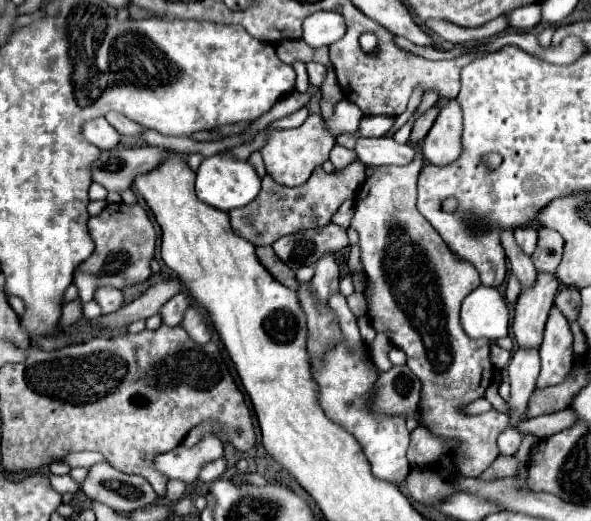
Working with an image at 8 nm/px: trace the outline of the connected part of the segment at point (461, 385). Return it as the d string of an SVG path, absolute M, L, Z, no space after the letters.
M418 152L414 160L406 166L376 166L372 176L364 182L356 196L354 216L350 226L360 236L360 258L366 268L366 276L374 282L372 296L372 314L370 322L376 332L386 332L390 342L396 348L404 350L408 356L408 368L422 380L422 424L428 426L434 434L442 438L456 438L460 442L458 452L464 452L464 458L454 458L454 454L444 454L438 464L432 468L442 478L452 478L456 474L482 474L500 454L496 438L506 428L508 416L496 410L466 416L462 408L484 396L486 388L492 382L494 366L490 362L490 342L486 338L470 338L460 324L460 304L462 300L480 286L480 276L470 262L458 258L440 234L430 226L430 222L416 208L416 178L424 164L424 156Z

